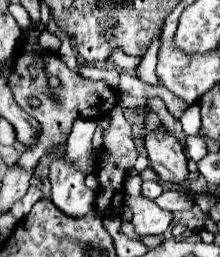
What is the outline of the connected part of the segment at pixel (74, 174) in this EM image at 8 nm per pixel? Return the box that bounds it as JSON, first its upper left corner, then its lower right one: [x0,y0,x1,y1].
[51,155,95,217]

